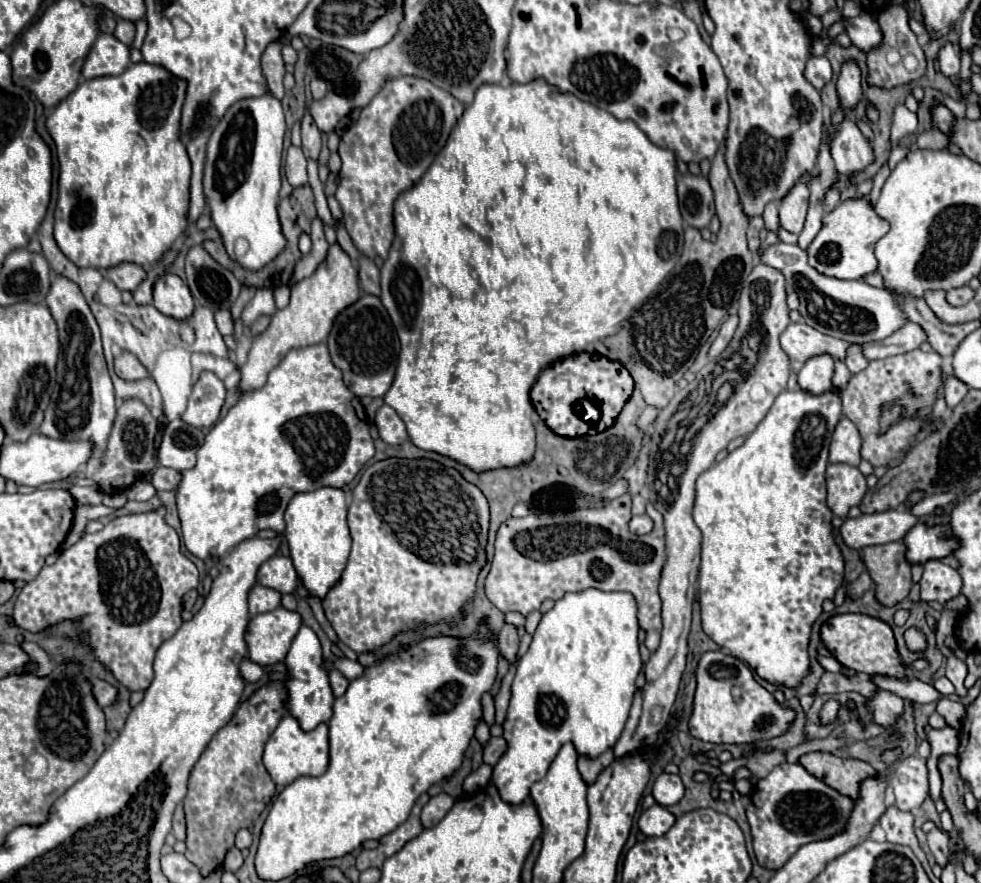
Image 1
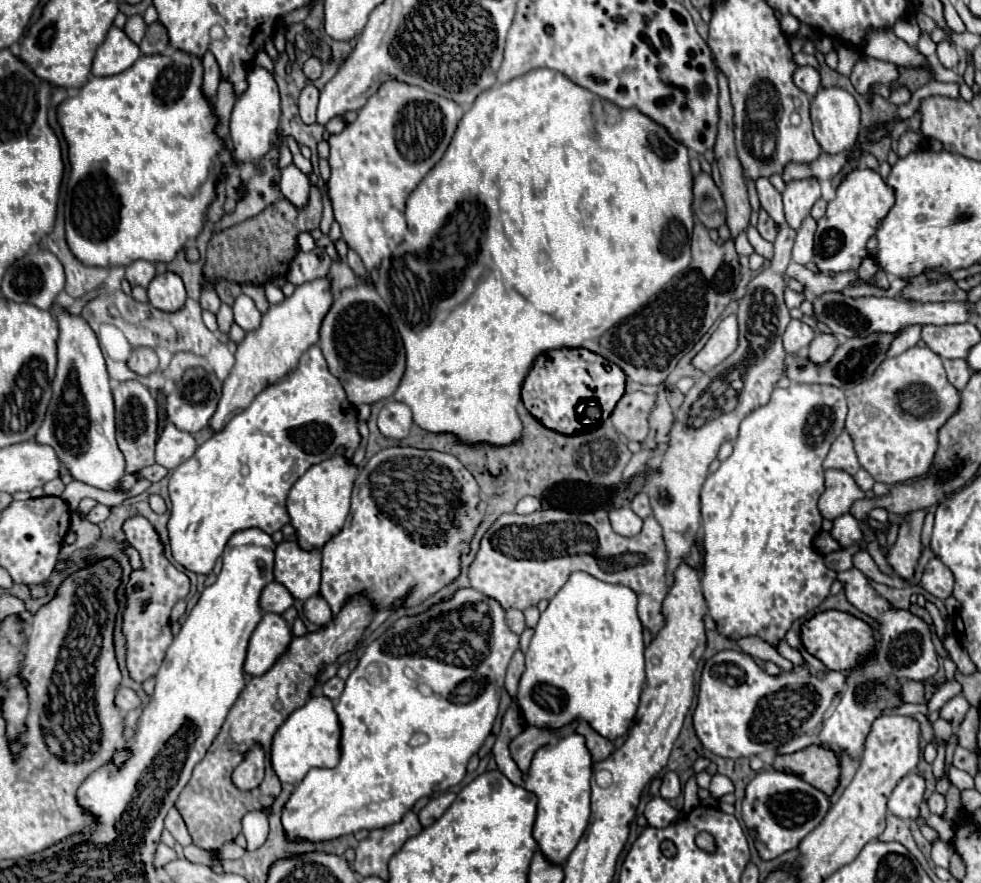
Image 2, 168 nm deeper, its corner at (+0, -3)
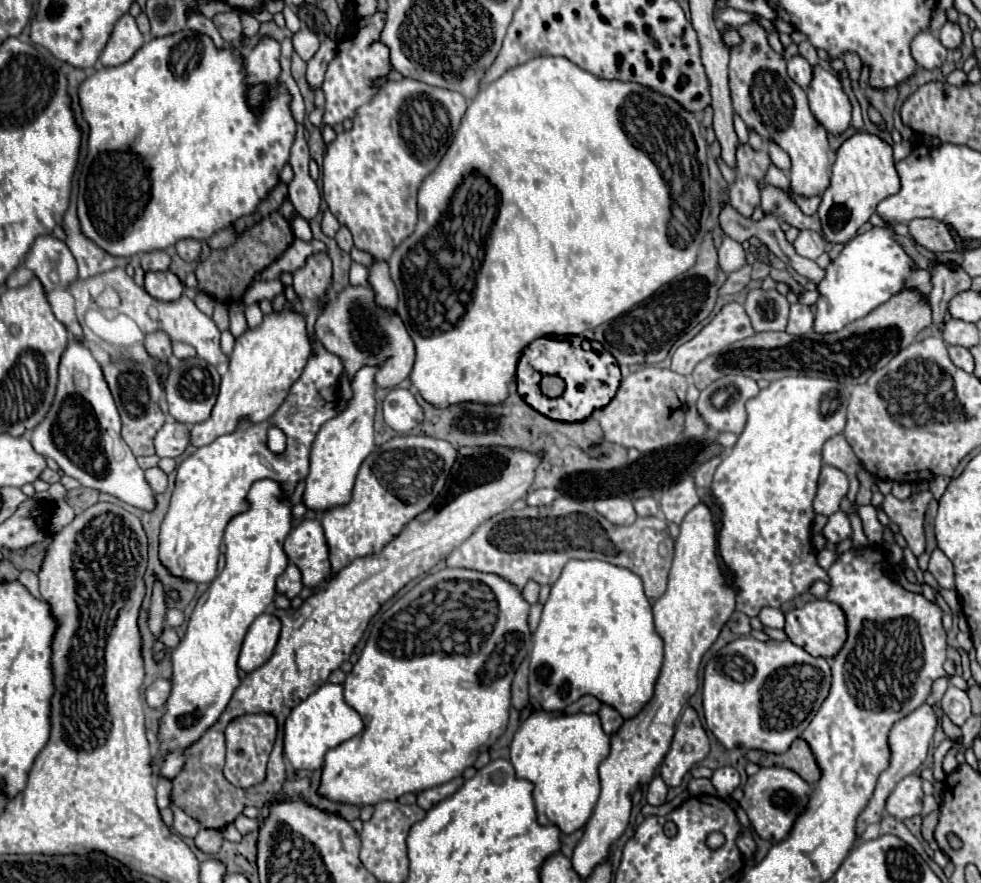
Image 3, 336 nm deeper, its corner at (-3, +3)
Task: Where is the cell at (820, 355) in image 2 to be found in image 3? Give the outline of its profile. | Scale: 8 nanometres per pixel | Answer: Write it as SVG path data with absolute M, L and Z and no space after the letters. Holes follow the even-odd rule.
M888 223L886 227L872 227L870 231L848 241L840 255L828 263L824 281L818 283L820 297L816 301L814 331L840 331L844 325L866 317L878 305L886 303L890 297L904 289L918 291L924 299L928 299L932 291L932 277L926 269L920 269L896 241L892 223Z

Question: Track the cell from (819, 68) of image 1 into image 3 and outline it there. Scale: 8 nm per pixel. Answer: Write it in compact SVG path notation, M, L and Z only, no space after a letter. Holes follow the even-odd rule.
M800 55L788 59L786 65L788 65L788 75L790 75L790 79L792 79L794 83L798 83L802 89L808 89L810 81L812 81L812 65L810 65L804 57L800 57Z

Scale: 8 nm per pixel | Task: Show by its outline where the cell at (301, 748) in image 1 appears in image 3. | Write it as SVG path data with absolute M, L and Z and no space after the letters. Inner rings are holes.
M324 683L316 693L292 709L284 727L284 755L296 771L314 771L324 763L328 749L358 735L364 729L362 717L344 701L344 689L336 683Z

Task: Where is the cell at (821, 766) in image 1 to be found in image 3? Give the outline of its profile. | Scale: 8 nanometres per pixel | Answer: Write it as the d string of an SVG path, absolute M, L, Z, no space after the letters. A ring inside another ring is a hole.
M796 739L786 753L774 755L774 753L764 753L764 751L748 751L746 759L756 765L764 765L764 767L776 765L776 767L792 769L810 785L814 785L820 779L820 769L818 769L814 755L804 739Z

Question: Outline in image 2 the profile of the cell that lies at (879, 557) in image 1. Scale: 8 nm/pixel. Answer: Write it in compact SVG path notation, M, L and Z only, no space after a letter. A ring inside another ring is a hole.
M913 511L905 515L905 521L899 527L897 541L887 547L887 563L901 579L909 581L913 577L915 565L921 557L921 527L925 519L923 511Z

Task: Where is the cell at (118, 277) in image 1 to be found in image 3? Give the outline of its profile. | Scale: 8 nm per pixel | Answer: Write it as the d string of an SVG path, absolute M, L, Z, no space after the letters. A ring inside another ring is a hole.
M150 251L150 253L144 253L140 257L140 263L142 263L144 271L168 271L170 261L172 259L166 251Z

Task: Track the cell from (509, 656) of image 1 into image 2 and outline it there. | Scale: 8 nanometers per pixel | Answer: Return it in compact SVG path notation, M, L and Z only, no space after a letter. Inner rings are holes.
M517 649L513 653L513 659L511 659L509 667L507 667L507 679L505 679L505 689L509 691L511 697L515 697L515 693L517 693L517 685L519 685L523 669L525 669L525 665L523 665L523 653L521 653L521 649Z

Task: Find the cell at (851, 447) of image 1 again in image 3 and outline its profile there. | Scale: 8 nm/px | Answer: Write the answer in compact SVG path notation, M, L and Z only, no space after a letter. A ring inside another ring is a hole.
M834 435L824 443L822 461L826 465L832 465L832 467L844 471L846 475L856 475L856 471L860 469L860 461L854 455L848 441L844 439L844 435Z

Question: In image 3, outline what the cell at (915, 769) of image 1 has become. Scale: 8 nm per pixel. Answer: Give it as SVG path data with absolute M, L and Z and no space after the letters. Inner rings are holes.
M918 775L904 777L886 801L886 811L896 819L908 819L922 809L922 779Z

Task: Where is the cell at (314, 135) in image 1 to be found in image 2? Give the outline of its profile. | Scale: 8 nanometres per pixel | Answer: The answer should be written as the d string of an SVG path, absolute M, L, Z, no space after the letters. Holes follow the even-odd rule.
M305 85L305 89L299 95L299 113L303 123L313 125L315 123L315 109L317 109L317 101L319 101L319 91L315 89L315 85Z

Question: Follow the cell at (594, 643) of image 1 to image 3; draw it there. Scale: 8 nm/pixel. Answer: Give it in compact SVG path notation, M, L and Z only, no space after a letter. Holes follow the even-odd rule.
M572 559L562 569L562 575L552 585L550 597L544 603L542 619L534 631L534 647L530 657L530 705L532 709L560 711L582 695L594 695L620 711L624 719L636 715L650 699L652 685L662 665L662 641L654 627L652 607L644 595L642 579L630 569L606 561Z

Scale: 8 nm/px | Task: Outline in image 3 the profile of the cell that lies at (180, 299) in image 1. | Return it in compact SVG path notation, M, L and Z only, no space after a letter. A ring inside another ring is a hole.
M170 271L146 273L144 275L144 289L154 299L160 299L160 301L176 301L184 293L182 281Z

